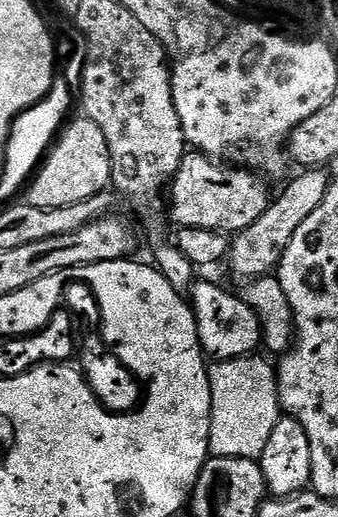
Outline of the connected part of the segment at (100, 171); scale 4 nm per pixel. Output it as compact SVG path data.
M85 115L78 117L77 121L69 123L68 130L61 137L59 134L46 160L31 178L27 186L27 204L34 207L66 207L70 203L82 203L82 199L90 199L111 186L111 155L102 127Z

